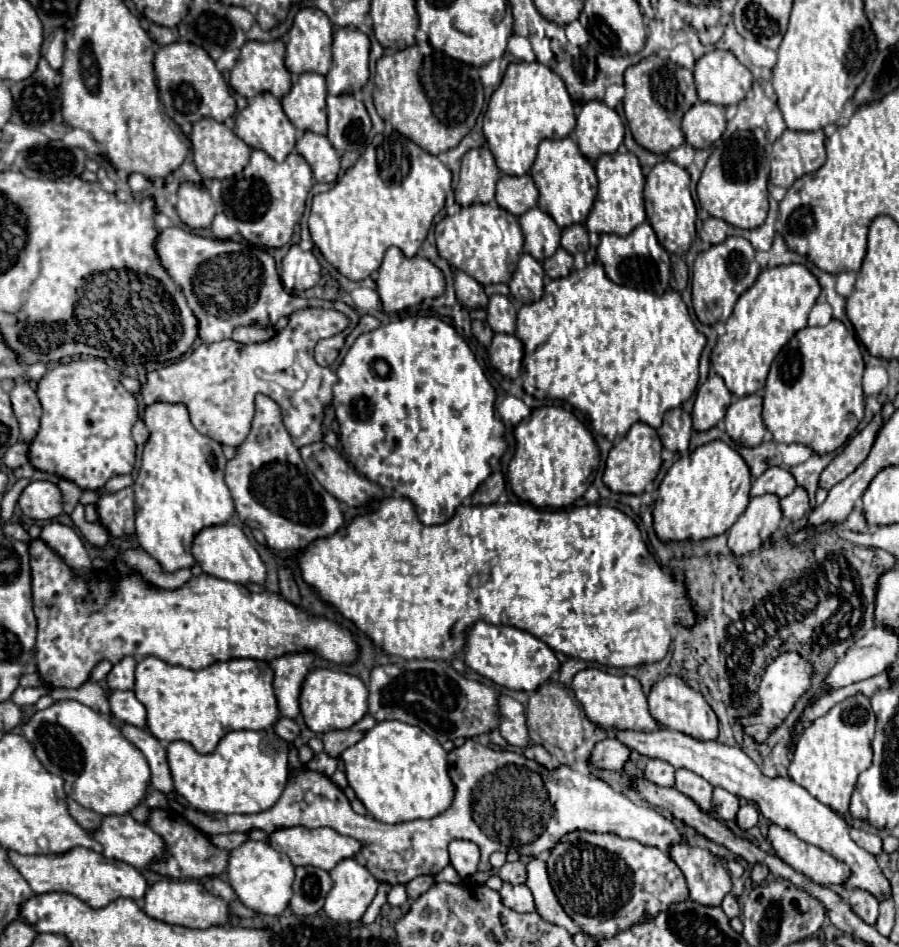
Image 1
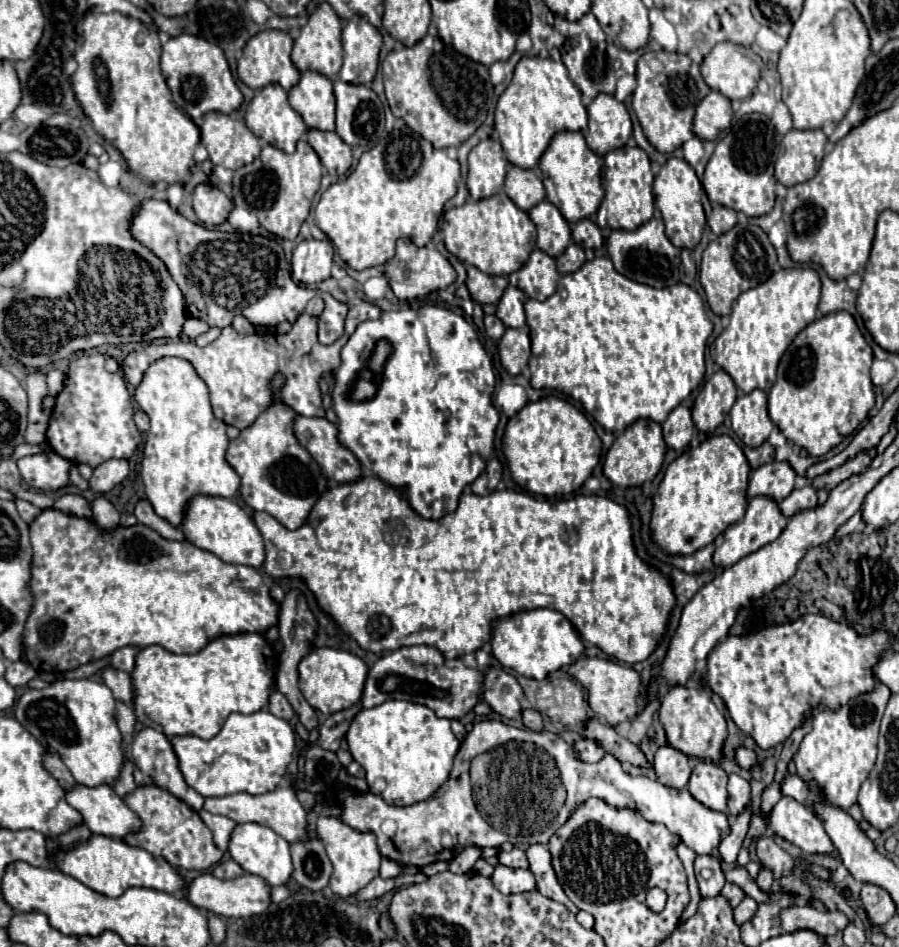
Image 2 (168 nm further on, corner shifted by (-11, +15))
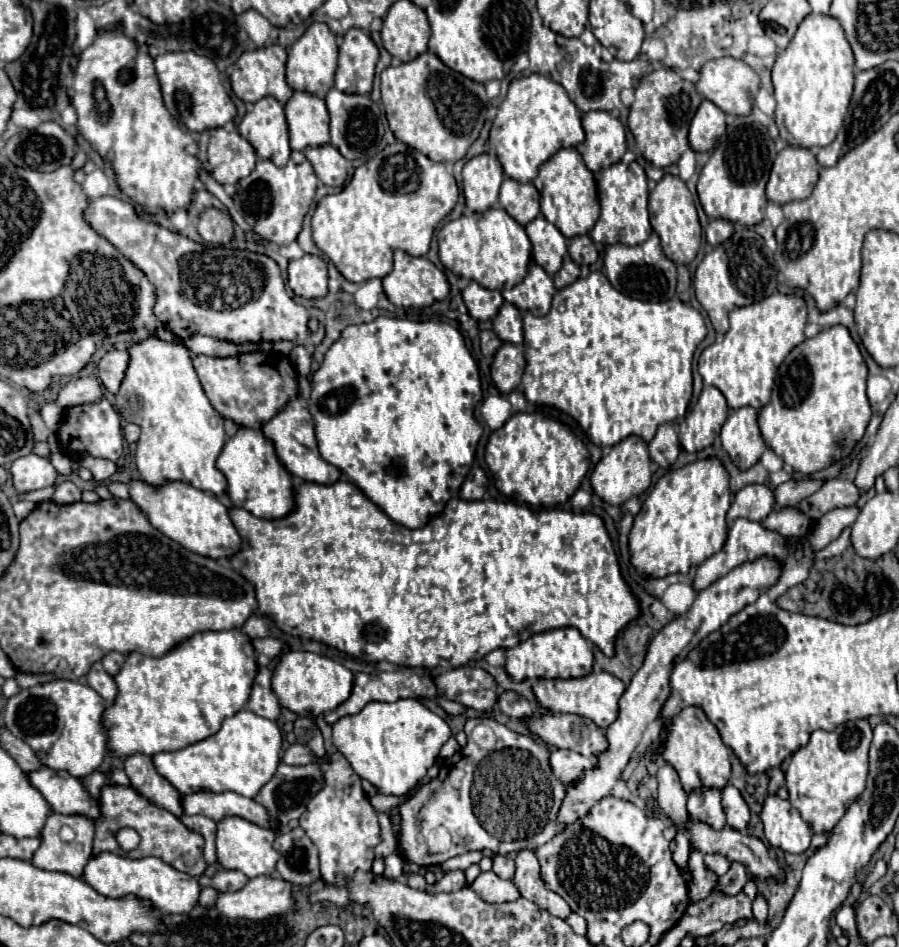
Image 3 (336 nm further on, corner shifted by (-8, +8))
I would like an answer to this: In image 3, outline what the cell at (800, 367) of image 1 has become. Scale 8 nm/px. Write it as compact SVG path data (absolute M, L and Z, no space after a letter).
M841 324L823 328L815 338L795 346L779 366L771 402L759 412L759 428L767 446L801 474L819 472L847 458L871 418L865 380L867 364Z

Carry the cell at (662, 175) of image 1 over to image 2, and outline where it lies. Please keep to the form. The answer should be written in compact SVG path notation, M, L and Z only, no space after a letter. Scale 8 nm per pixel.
M670 157L658 177L654 179L654 207L660 211L664 225L666 225L666 235L670 237L672 245L678 249L694 249L700 243L702 237L702 229L706 225L706 217L704 217L704 209L700 203L702 197L702 185L694 173L694 169L684 161L684 159L676 159Z

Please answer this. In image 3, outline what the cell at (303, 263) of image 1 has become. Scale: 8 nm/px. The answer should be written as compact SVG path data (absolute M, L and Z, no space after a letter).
M305 254L289 262L289 286L297 296L319 298L327 294L327 262L315 254Z

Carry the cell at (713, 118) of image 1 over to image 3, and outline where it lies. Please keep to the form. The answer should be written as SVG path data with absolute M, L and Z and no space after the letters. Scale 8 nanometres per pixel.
M703 100L697 114L691 120L689 146L695 152L711 150L723 134L725 134L725 112L719 110L713 102Z

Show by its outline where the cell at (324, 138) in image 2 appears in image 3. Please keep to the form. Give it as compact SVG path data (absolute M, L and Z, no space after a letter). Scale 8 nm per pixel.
M331 144L309 146L303 152L305 152L307 160L311 162L311 166L315 168L317 178L325 186L343 186L343 182L347 178L349 162L341 156L341 152L335 146L331 146Z

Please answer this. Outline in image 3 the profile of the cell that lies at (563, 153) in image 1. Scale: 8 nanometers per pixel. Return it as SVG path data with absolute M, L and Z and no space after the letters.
M561 148L553 154L541 168L537 178L533 180L535 188L541 194L541 212L553 222L565 238L589 232L599 218L599 200L597 200L597 184L591 170L585 166L581 154L575 148Z

